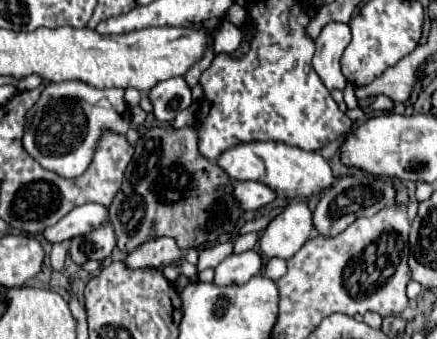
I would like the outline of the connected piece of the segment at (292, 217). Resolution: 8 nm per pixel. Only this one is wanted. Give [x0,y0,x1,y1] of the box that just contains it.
[259,201,313,259]

